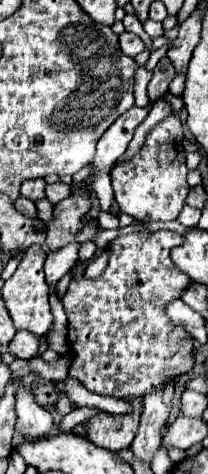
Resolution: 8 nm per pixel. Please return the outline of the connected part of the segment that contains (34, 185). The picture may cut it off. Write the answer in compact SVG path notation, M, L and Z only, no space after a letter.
M35 180L35 182L25 182L23 186L21 186L21 196L25 196L25 198L29 198L29 200L33 200L33 202L37 202L37 200L41 200L41 198L45 198L45 180Z

